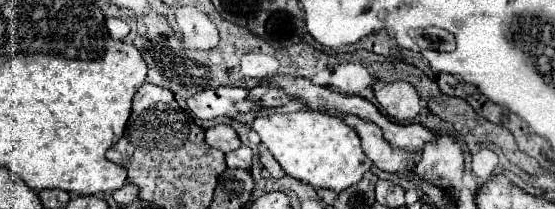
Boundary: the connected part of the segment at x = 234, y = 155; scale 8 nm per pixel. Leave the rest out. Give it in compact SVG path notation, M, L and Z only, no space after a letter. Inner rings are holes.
M240 146L238 150L232 150L226 154L226 166L228 168L250 168L252 162L252 150L248 146Z

